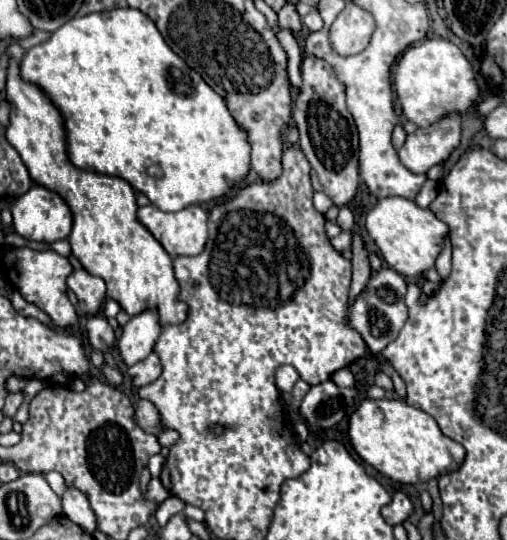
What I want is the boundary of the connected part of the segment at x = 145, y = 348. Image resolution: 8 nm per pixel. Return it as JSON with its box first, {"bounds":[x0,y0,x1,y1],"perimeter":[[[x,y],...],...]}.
{"bounds":[119,308,161,366],"perimeter":[[[147,308],[145,312],[133,316],[123,326],[123,334],[119,338],[119,352],[123,362],[127,366],[133,366],[135,362],[149,356],[159,334],[161,334],[161,324],[155,308]]]}

